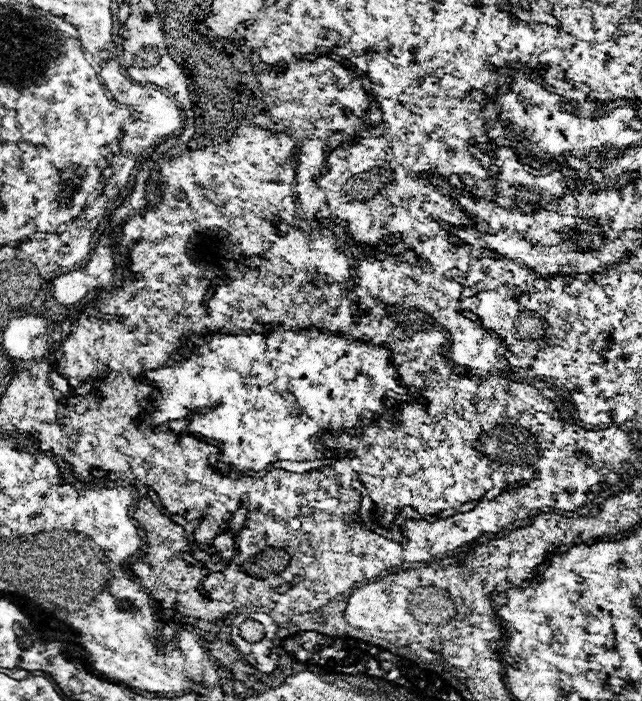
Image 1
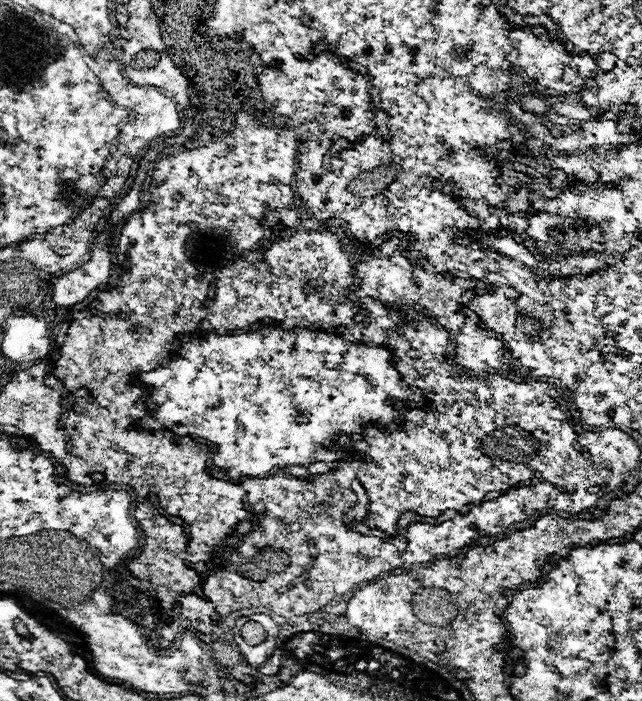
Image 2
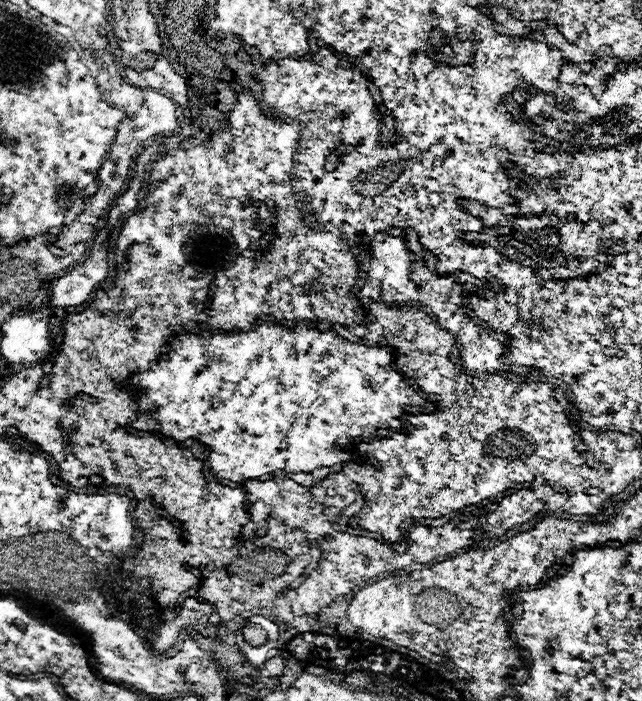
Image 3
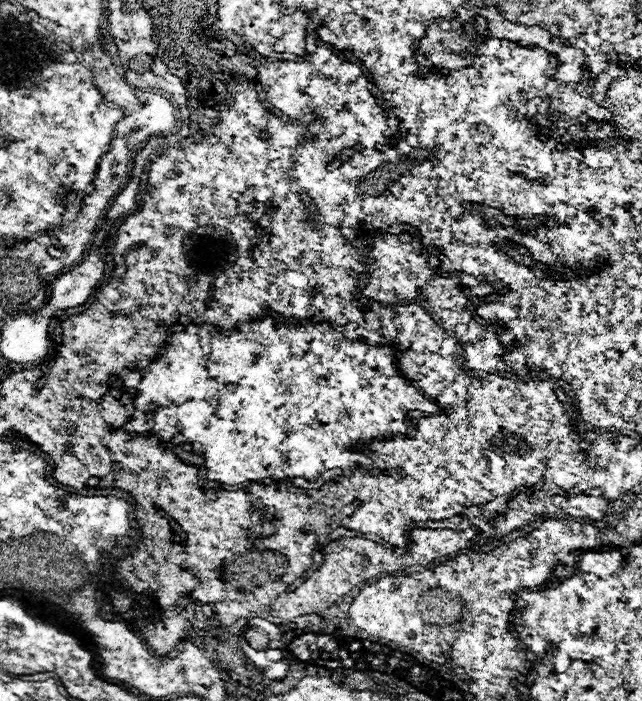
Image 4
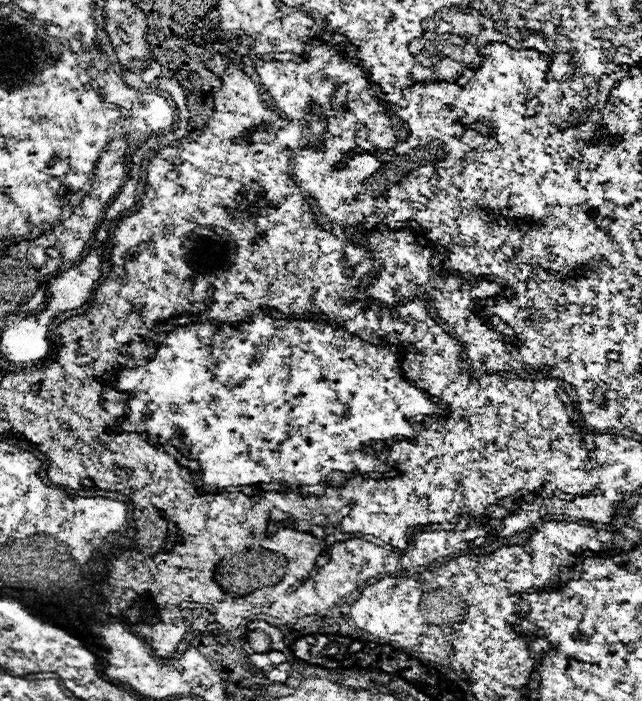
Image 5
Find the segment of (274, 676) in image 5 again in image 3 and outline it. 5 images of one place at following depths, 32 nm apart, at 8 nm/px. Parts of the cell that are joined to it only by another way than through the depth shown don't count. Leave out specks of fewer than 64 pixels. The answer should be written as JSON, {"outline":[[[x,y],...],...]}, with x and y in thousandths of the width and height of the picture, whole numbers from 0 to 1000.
{"outline":[[[427,939],[427,942],[417,942],[411,950],[405,950],[402,956],[408,959],[408,964],[417,964],[417,967],[427,967],[427,964],[439,964],[442,961],[442,942],[439,939]]]}

